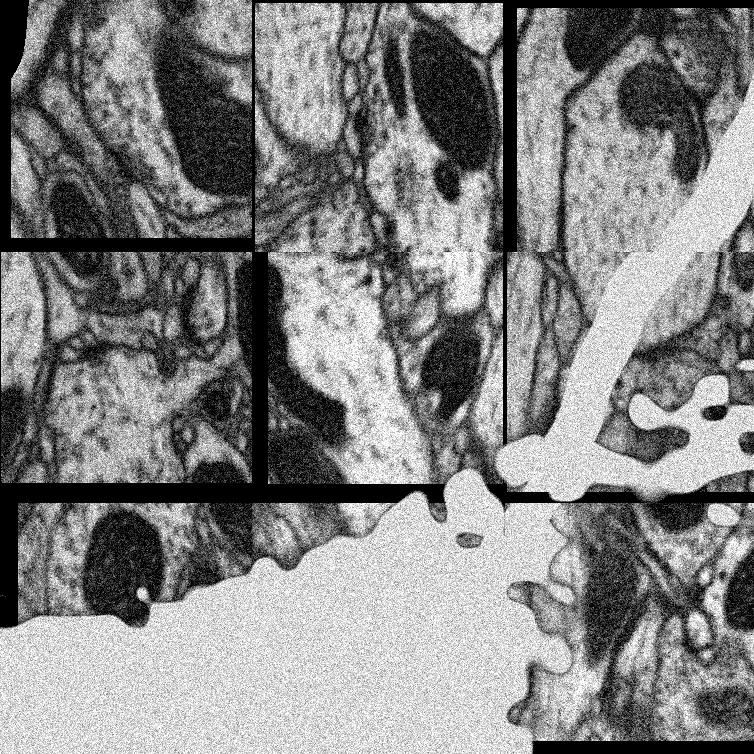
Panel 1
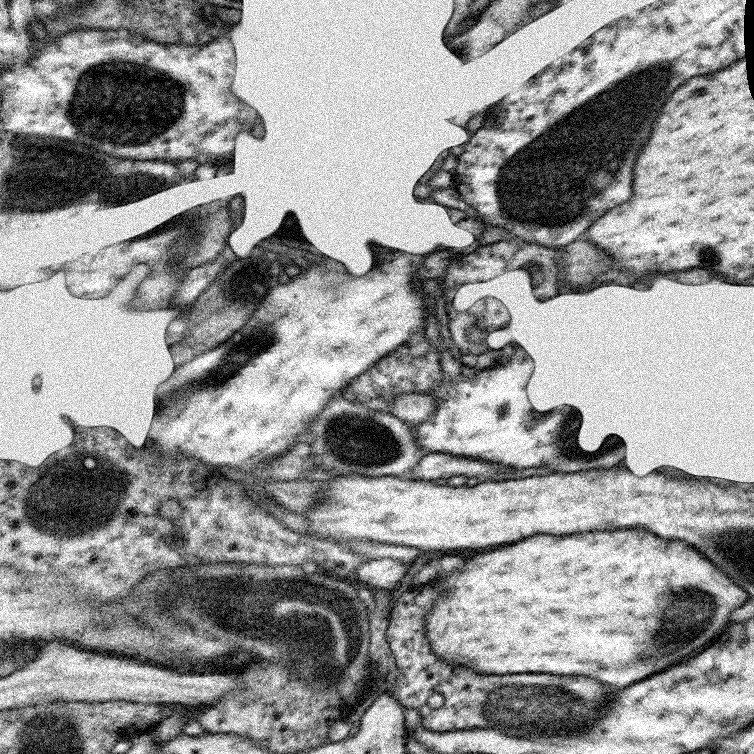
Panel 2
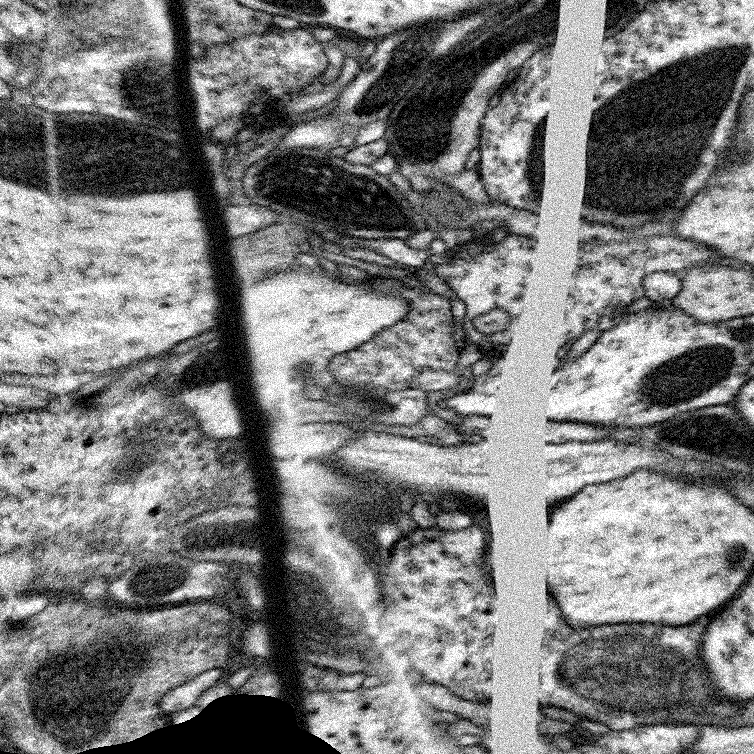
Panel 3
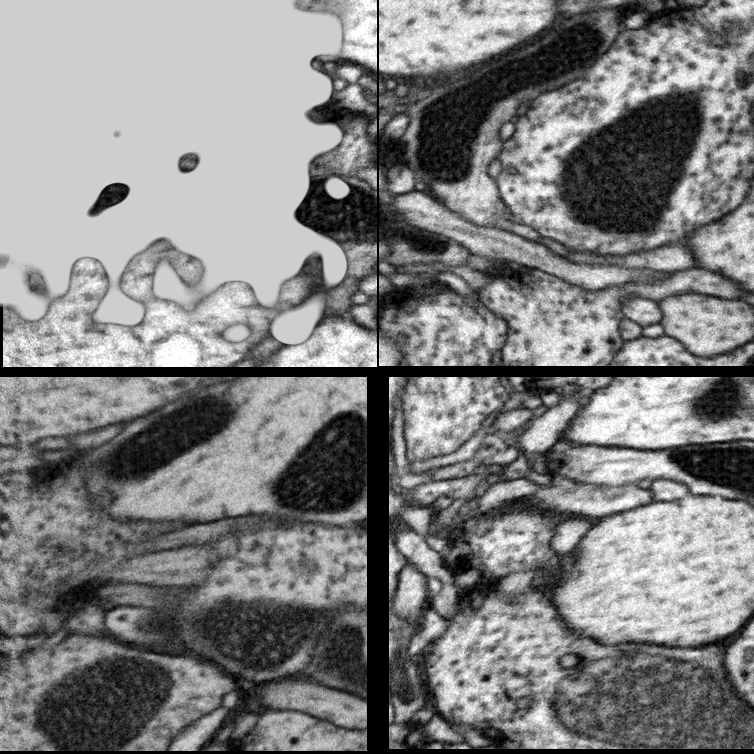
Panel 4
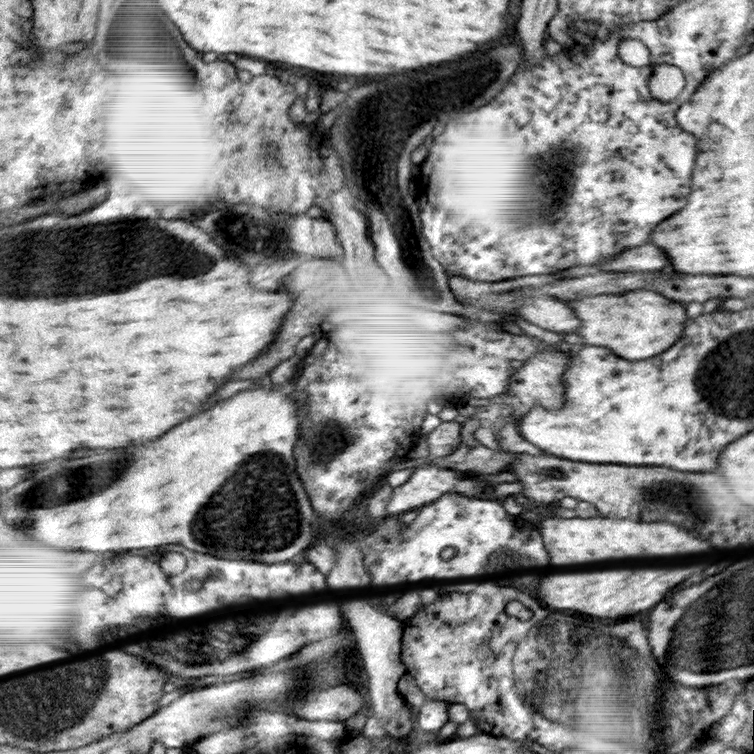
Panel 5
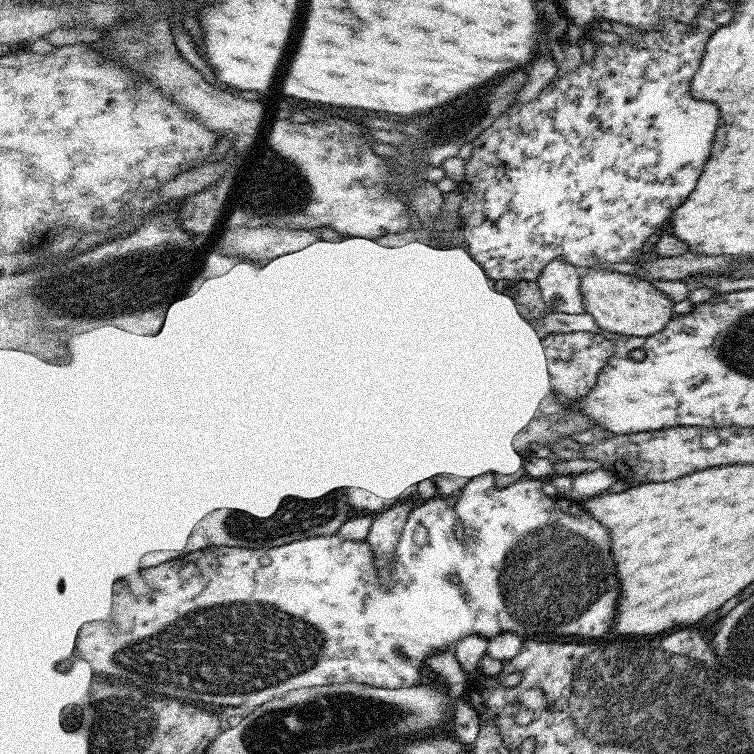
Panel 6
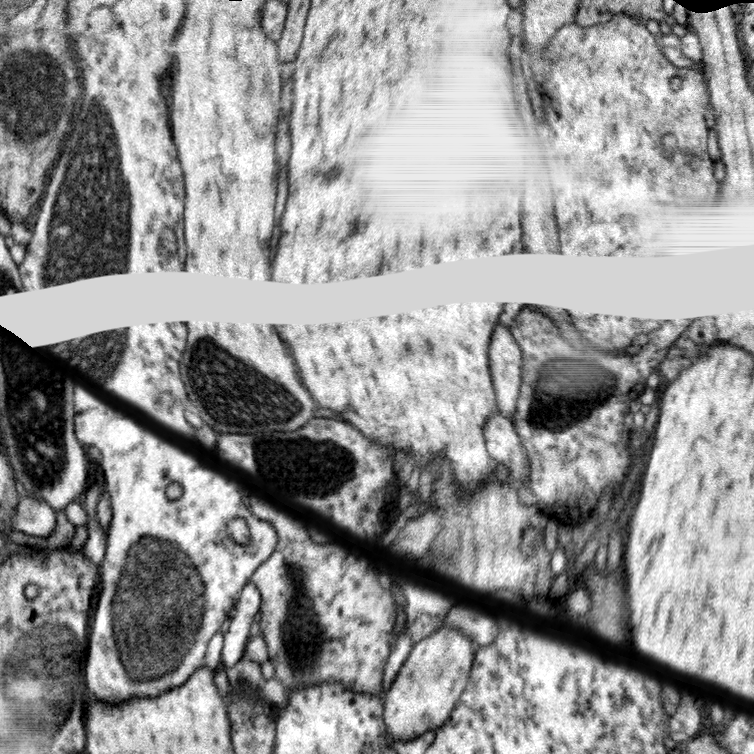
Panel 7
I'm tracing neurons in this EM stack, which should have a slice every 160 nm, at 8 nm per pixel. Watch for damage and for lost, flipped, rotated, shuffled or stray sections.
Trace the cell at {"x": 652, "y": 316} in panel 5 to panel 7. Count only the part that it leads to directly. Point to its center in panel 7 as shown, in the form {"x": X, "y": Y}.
{"x": 434, "y": 675}

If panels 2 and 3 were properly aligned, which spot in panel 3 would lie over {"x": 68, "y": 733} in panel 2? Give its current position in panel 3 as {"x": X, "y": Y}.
{"x": 99, "y": 696}

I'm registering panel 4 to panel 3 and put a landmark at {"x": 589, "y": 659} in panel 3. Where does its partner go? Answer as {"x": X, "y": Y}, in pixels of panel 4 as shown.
{"x": 578, "y": 693}

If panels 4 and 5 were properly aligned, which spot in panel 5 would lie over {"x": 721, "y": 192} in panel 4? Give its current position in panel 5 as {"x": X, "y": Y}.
{"x": 645, "y": 198}

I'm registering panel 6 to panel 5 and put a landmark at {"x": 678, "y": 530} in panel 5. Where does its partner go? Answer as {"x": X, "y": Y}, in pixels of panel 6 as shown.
{"x": 730, "y": 481}

